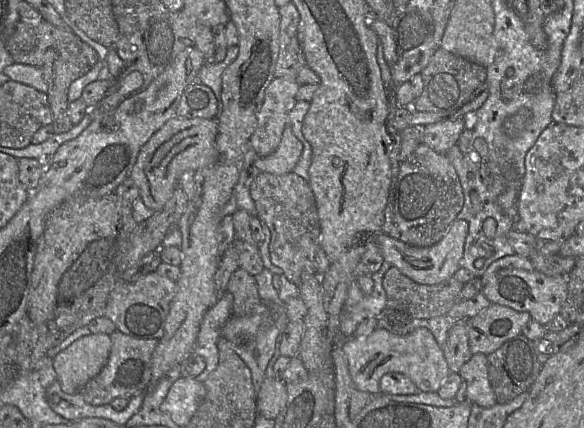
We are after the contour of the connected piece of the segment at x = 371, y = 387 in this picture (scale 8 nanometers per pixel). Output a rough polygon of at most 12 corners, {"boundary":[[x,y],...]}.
{"boundary":[[377,327],[343,339],[355,387],[380,392],[386,373],[437,392],[451,373],[424,327]]}

